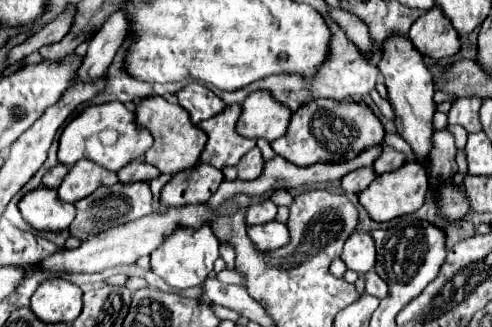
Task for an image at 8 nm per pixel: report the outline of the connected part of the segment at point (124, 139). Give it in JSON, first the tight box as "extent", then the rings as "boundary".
{"extent":[58,101,152,171],"boundary":[[[110,101],[110,103],[86,107],[78,117],[74,117],[64,127],[60,135],[58,161],[70,167],[80,159],[90,159],[110,171],[118,171],[130,161],[142,157],[150,147],[152,147],[150,131],[144,127],[138,127],[134,113],[128,111],[120,101]]]}

